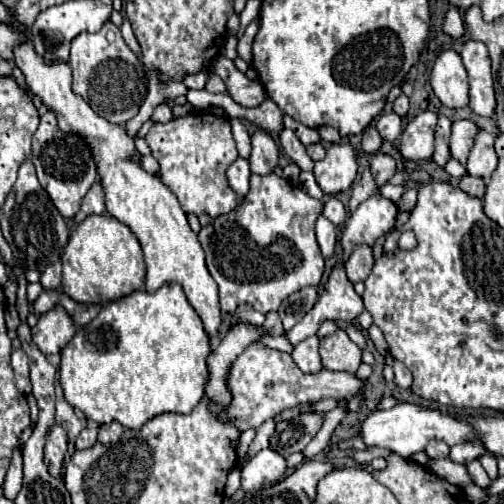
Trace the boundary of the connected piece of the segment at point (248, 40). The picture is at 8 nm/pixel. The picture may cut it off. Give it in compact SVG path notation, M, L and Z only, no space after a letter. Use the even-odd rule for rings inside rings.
M253 19L253 21L247 25L247 29L245 29L245 33L241 35L241 39L239 39L237 51L239 51L239 57L241 57L243 61L247 61L247 63L251 63L252 61L252 45L257 29L259 29L259 19Z

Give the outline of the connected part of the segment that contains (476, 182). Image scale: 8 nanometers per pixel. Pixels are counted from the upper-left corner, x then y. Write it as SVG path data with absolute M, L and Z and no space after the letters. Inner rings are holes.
M463 175L463 177L461 177L461 183L459 183L459 189L465 191L467 195L471 195L471 197L483 199L483 195L485 195L485 181L483 181L481 177Z

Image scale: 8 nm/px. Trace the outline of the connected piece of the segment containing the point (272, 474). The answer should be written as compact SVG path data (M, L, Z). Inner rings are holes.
M261 449L241 469L241 489L257 491L263 487L271 487L277 479L283 477L285 469L285 459L279 453L271 449Z

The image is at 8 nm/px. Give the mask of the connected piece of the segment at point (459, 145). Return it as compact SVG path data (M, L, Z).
M453 121L453 135L451 135L451 157L455 157L461 165L465 165L465 159L473 147L475 135L479 133L479 127L469 121Z

